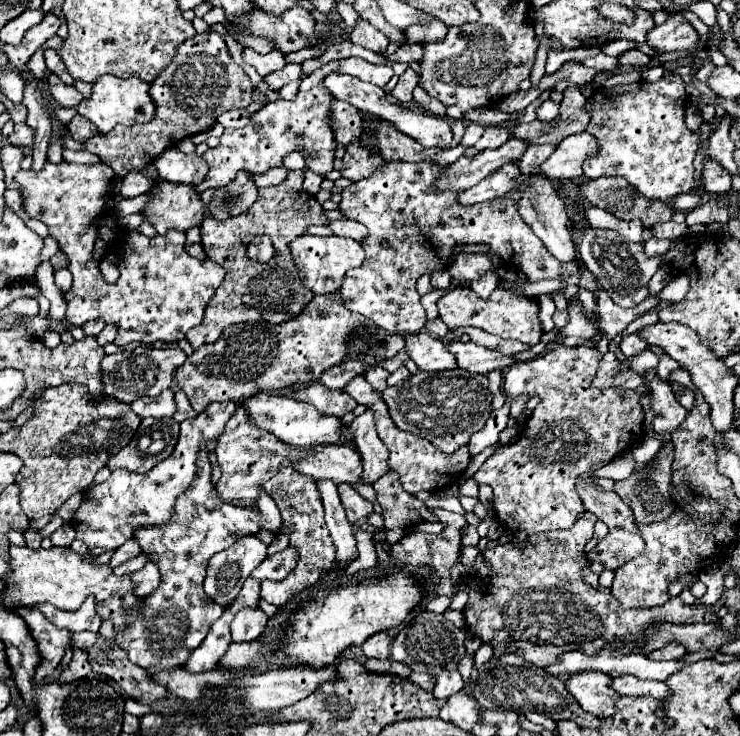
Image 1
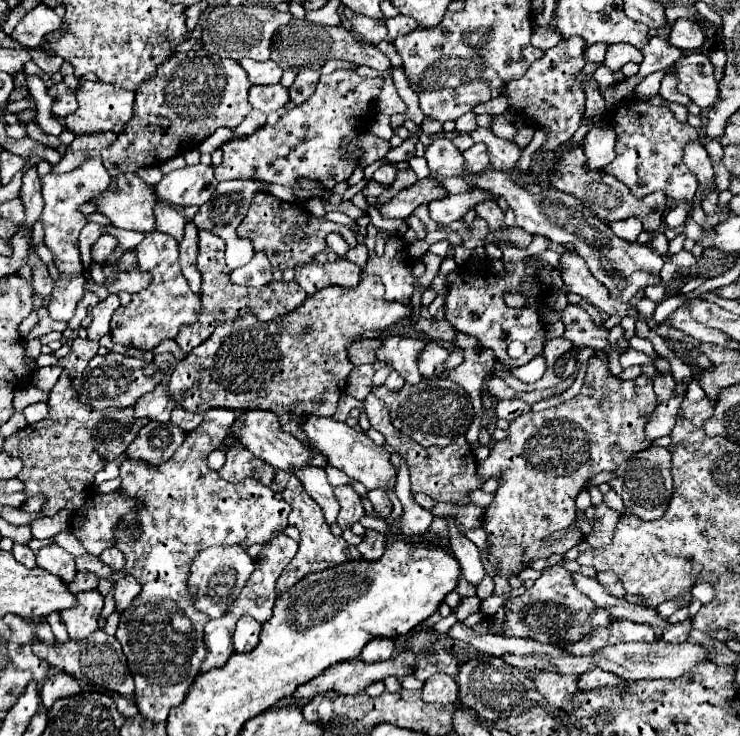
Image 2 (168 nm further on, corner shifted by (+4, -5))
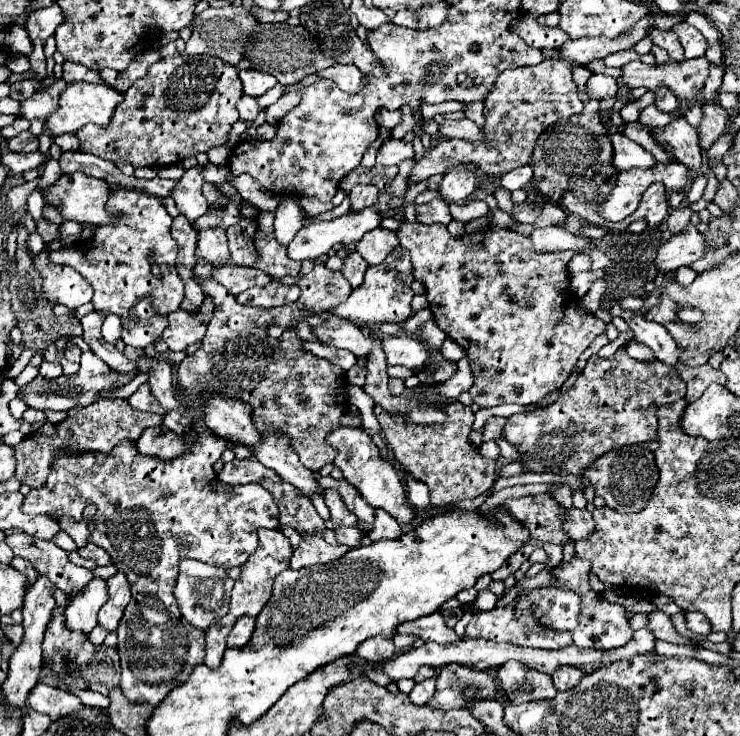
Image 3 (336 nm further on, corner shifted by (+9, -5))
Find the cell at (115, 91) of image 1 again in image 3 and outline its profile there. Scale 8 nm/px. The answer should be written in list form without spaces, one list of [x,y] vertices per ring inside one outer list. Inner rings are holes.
[[[71,83],[67,85],[67,89],[61,93],[61,101],[59,101],[59,109],[49,115],[47,119],[47,129],[51,131],[51,135],[63,135],[63,133],[75,133],[77,129],[81,129],[87,123],[95,123],[99,127],[107,127],[115,107],[121,103],[123,93],[119,93],[117,89],[111,89],[107,85],[97,85],[97,83]]]

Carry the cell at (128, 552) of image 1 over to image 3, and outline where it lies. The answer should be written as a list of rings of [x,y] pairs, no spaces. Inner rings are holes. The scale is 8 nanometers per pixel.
[[[87,543],[87,547],[78,548],[77,553],[79,553],[81,557],[85,557],[85,559],[93,559],[97,565],[107,565],[107,563],[111,563],[111,557],[109,557],[101,547],[97,547],[95,543]]]

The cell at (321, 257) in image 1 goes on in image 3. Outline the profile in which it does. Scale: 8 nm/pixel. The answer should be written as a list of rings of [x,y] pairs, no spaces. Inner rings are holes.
[[[315,265],[311,273],[301,275],[297,285],[301,287],[297,305],[317,315],[337,307],[351,293],[351,285],[345,275],[341,271],[331,271],[325,265]]]

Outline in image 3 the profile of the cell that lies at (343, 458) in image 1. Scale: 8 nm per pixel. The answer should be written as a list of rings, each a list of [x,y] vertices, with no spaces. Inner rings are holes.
[[[209,395],[203,405],[205,423],[215,435],[245,447],[253,447],[253,443],[261,441],[261,433],[253,427],[253,409],[247,403],[221,395]]]

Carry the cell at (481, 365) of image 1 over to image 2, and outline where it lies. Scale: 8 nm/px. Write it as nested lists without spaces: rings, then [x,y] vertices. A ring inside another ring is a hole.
[[[430,341],[418,355],[418,369],[422,371],[422,375],[426,379],[434,379],[440,373],[444,373],[444,361],[448,355],[450,355],[450,351],[442,343]]]

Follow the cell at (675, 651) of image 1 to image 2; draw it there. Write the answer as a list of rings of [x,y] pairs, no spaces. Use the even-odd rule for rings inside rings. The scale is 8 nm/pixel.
[[[686,619],[686,621],[682,621],[682,623],[676,623],[676,625],[672,625],[672,627],[668,627],[666,631],[664,631],[664,635],[662,635],[662,639],[668,643],[680,643],[680,641],[686,641],[688,639],[688,633],[690,633],[690,627],[692,627],[692,619]]]

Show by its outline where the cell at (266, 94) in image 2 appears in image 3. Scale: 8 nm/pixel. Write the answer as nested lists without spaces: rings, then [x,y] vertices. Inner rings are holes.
[[[243,95],[237,103],[237,109],[239,109],[239,115],[243,121],[253,121],[261,111],[257,97],[251,97],[251,95]]]

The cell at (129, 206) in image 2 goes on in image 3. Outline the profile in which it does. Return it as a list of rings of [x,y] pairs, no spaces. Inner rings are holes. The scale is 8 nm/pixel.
[[[85,173],[61,175],[61,179],[45,189],[45,199],[53,205],[61,203],[63,219],[79,223],[109,223],[113,215],[105,211],[105,199],[113,193],[113,187],[97,177]]]

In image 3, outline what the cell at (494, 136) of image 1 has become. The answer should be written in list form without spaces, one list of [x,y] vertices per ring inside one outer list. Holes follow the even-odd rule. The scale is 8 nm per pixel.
[[[453,169],[443,175],[439,183],[439,193],[451,203],[465,201],[475,191],[475,175],[469,169]]]

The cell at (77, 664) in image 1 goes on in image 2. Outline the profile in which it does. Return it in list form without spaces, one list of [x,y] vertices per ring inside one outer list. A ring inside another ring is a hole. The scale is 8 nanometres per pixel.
[[[56,673],[56,675],[50,675],[50,677],[44,681],[44,689],[40,691],[40,697],[42,697],[44,709],[48,711],[56,699],[74,697],[74,695],[78,695],[78,693],[80,693],[80,683],[78,683],[72,675]]]

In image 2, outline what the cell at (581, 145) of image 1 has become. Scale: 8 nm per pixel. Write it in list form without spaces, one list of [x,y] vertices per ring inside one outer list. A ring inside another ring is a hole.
[[[612,125],[592,129],[584,139],[584,153],[586,153],[586,167],[588,169],[604,169],[616,157],[616,131]]]

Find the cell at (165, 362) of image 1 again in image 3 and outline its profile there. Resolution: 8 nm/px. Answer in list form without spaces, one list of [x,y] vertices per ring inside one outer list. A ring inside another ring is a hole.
[[[85,351],[85,371],[79,371],[77,375],[61,375],[57,379],[43,379],[37,375],[29,385],[19,389],[19,395],[23,401],[33,409],[53,409],[53,411],[69,411],[73,407],[87,407],[89,403],[95,403],[103,391],[115,391],[119,373],[113,371],[103,359],[93,355],[91,351]]]

